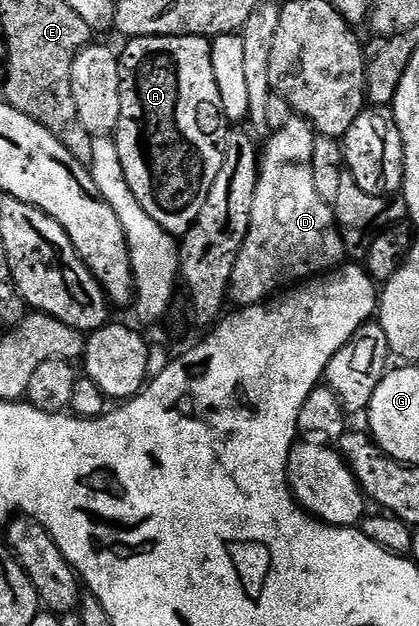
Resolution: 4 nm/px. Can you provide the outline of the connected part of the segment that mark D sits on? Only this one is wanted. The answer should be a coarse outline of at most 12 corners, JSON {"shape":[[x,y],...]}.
{"shape":[[292,118],[265,141],[230,279],[261,304],[347,259]]}

